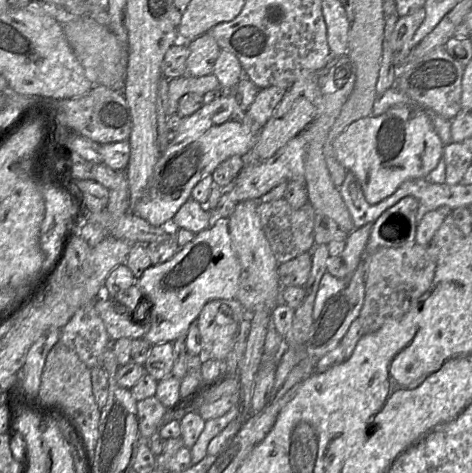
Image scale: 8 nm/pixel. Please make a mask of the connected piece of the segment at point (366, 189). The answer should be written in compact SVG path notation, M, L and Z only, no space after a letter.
M395 106L379 116L354 121L334 139L332 147L335 158L358 179L366 201L374 205L403 182L425 178L442 158L444 144L425 109Z

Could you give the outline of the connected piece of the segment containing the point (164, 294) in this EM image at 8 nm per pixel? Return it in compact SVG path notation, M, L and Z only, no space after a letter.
M219 219L213 226L195 234L194 239L180 248L172 258L150 266L139 279L136 279L135 284L151 305L151 326L143 339L155 345L163 342L173 343L181 337L186 337L190 326L198 318L206 303L214 299L236 299L240 273L241 265L232 247L228 220Z

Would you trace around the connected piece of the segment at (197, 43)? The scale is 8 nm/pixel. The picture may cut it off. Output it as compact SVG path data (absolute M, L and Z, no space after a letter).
M206 33L187 43L187 47L189 55L186 60L186 75L201 77L213 74L221 51L215 39Z

